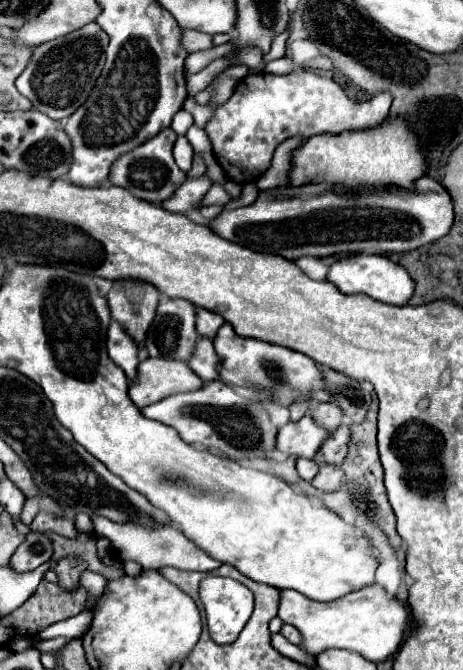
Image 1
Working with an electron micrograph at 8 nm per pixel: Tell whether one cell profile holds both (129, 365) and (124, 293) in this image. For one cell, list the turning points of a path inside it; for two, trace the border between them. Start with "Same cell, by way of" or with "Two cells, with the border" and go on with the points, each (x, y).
Two cells, with the border (113, 319), (117, 320), (117, 323), (120, 323), (121, 327), (124, 327), (125, 331), (128, 332), (128, 334), (139, 344), (139, 347), (141, 347)

